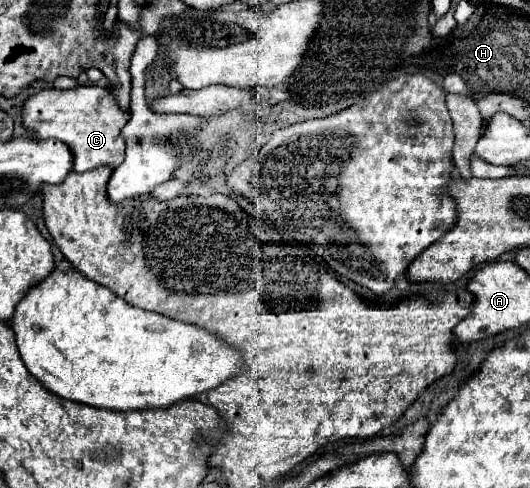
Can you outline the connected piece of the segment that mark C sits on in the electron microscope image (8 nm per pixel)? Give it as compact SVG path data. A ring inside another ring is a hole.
M82 85L68 91L44 89L36 95L28 97L22 109L24 127L34 133L38 139L60 139L74 151L74 171L84 173L102 165L118 167L124 159L126 141L122 137L122 127L130 119L130 111L122 109L114 97L110 87L106 85Z

